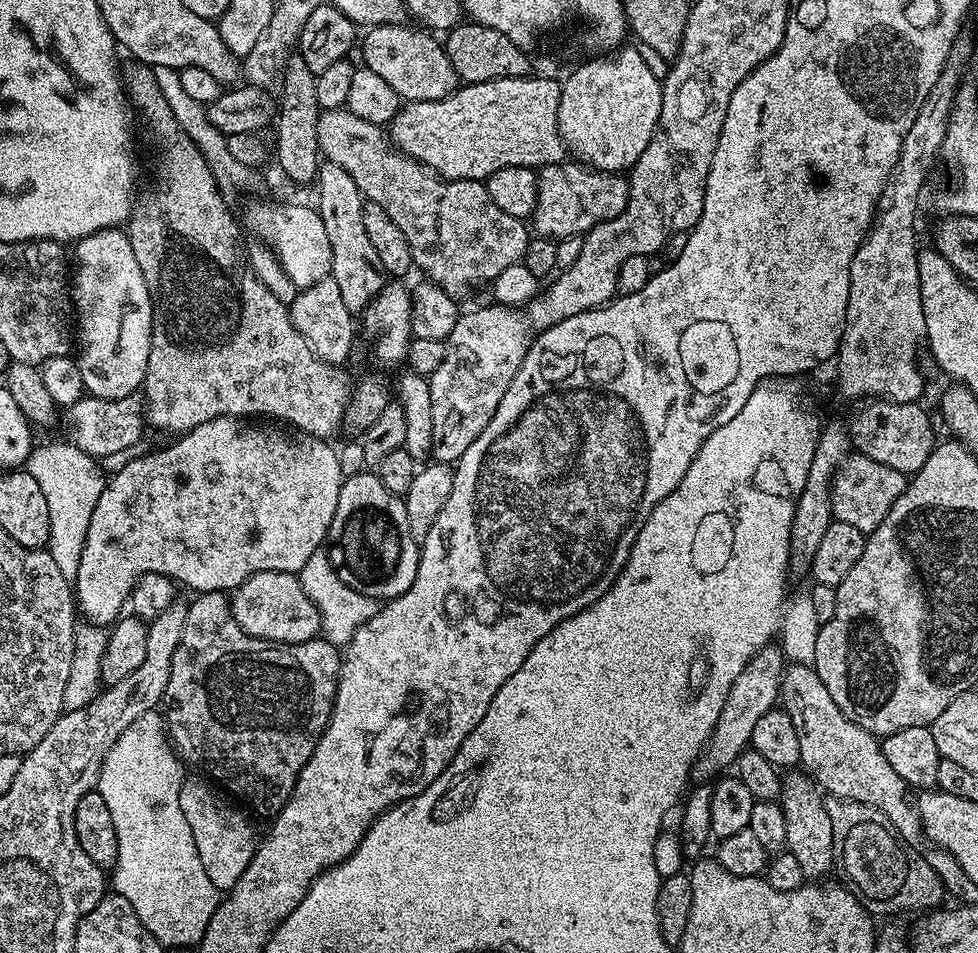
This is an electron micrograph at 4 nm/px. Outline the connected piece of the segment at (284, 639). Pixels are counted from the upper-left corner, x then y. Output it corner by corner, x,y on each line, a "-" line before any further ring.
266,570
247,576
231,593
230,611
246,634
272,640
275,644
301,644
314,640
320,630
318,610
314,602
306,598
306,590
302,590
299,575
295,572

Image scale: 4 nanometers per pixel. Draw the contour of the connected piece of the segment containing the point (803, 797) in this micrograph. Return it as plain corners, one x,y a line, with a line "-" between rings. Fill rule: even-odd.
788,774
783,777
782,783
780,785
780,799
778,801
782,814
786,818
786,851
790,854
794,854
794,859
798,861
798,866
802,866
802,874
809,881
816,882
824,876
828,871
833,871
834,861
836,855
834,854
834,826
830,826
830,814
828,813
828,805
826,803
825,797
822,795
821,789
817,787
815,783
807,775
801,774
801,776
792,776
796,774

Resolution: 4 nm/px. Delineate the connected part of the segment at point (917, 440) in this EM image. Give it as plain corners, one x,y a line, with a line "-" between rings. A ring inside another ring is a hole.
883,398
873,401
850,421
851,447
859,455
874,458
874,462
882,462
882,466
890,466
890,470
915,474
938,443
938,436
932,433
931,418
920,409
919,403
899,404

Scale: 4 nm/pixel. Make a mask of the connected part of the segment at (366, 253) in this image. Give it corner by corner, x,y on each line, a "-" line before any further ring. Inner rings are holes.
321,163
314,181
316,188
316,201
314,207
320,213
322,226
326,226
326,234
330,237
330,258
332,259
331,280
338,282
338,291
342,293
342,302
346,302
346,310
354,314
363,313
368,304
376,297
386,283
386,273
382,261
378,259
378,253
374,251
374,245
366,234
366,226
362,226
362,214
366,203
364,195
354,186
354,178
346,174
346,170
337,164

